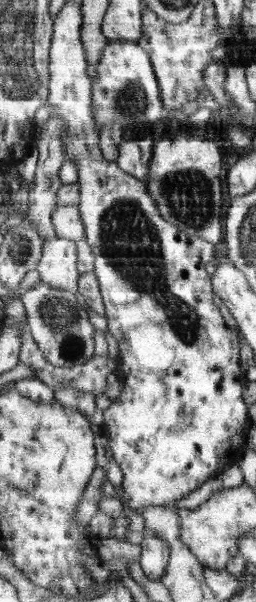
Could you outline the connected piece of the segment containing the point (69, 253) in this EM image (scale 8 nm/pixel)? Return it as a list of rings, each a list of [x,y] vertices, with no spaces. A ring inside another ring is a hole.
[[[56,237],[45,240],[42,259],[37,270],[44,284],[59,289],[79,291],[79,270],[77,270],[77,244],[79,242]]]

